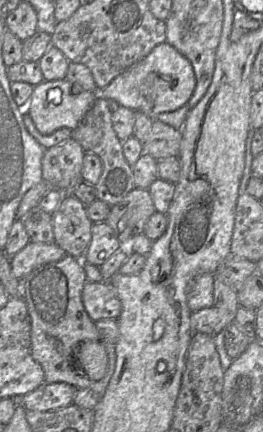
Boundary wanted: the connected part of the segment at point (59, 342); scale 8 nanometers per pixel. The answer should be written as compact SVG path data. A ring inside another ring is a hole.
M65 255L61 260L36 267L20 281L22 298L31 318L31 355L43 368L45 383L66 382L77 389L88 388L101 398L115 370L115 343L99 334L95 322L84 308L82 290L87 277L82 259ZM86 340L101 344L107 352L107 371L101 380L90 380L82 365L81 369L74 368L74 350Z

